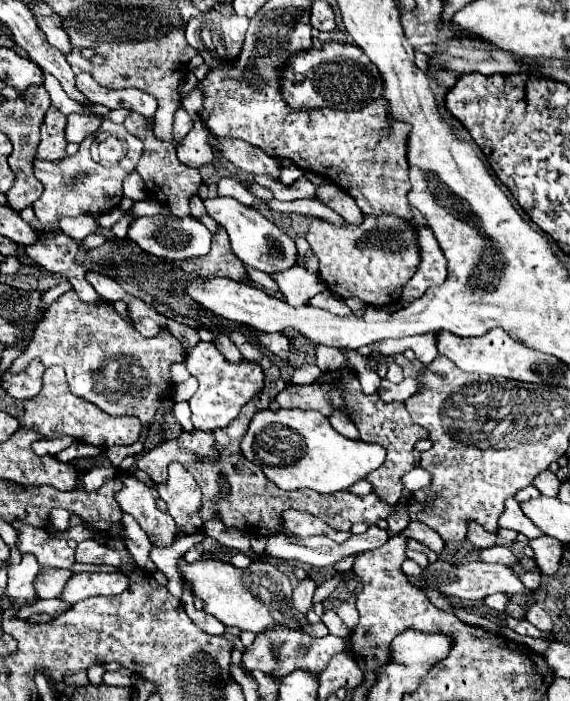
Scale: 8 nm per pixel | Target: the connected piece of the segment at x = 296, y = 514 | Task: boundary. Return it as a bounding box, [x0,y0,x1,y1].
[282,510,352,542]

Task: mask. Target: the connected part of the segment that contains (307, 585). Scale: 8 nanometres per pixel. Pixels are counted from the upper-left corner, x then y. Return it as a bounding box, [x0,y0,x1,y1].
[292,578,316,612]

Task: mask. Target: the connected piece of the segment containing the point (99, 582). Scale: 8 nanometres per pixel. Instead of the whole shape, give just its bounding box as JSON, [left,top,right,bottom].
[62,572,130,604]

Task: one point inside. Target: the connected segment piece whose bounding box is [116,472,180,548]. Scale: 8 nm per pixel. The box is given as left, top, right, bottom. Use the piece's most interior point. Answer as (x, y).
(135, 499)

